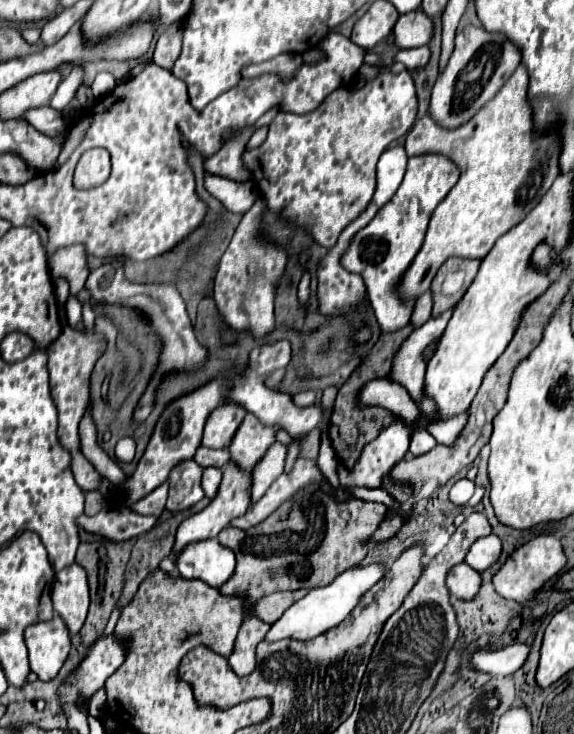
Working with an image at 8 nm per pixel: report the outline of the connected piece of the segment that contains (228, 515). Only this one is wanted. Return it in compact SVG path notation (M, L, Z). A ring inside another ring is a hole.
M229 462L223 468L223 480L219 486L217 496L211 500L211 504L201 510L199 514L193 514L191 518L187 518L179 530L177 530L177 540L175 540L175 550L171 556L175 556L183 546L187 546L189 542L199 542L199 540L207 540L211 536L217 536L233 518L243 516L247 512L247 508L251 506L251 472L241 470L239 466L233 466L233 462Z

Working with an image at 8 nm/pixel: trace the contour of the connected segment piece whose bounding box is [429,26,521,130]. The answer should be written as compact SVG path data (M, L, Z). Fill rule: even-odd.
M465 26L455 36L455 48L449 56L449 62L433 84L429 116L447 130L463 126L483 108L487 100L491 100L499 92L505 80L515 72L519 62L519 48L511 44L511 40L503 38L503 34L487 32L481 26Z

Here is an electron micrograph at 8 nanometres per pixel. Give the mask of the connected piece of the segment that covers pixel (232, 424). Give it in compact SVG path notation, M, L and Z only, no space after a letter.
M225 404L225 406L217 408L205 424L203 446L207 446L207 448L227 448L231 444L231 436L235 436L243 418L245 418L245 410L241 406Z

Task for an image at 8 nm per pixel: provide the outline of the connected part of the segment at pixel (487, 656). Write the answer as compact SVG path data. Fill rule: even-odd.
M513 644L499 652L479 650L473 654L471 664L475 670L481 670L481 672L487 672L493 676L511 676L525 664L527 656L529 656L527 644Z

